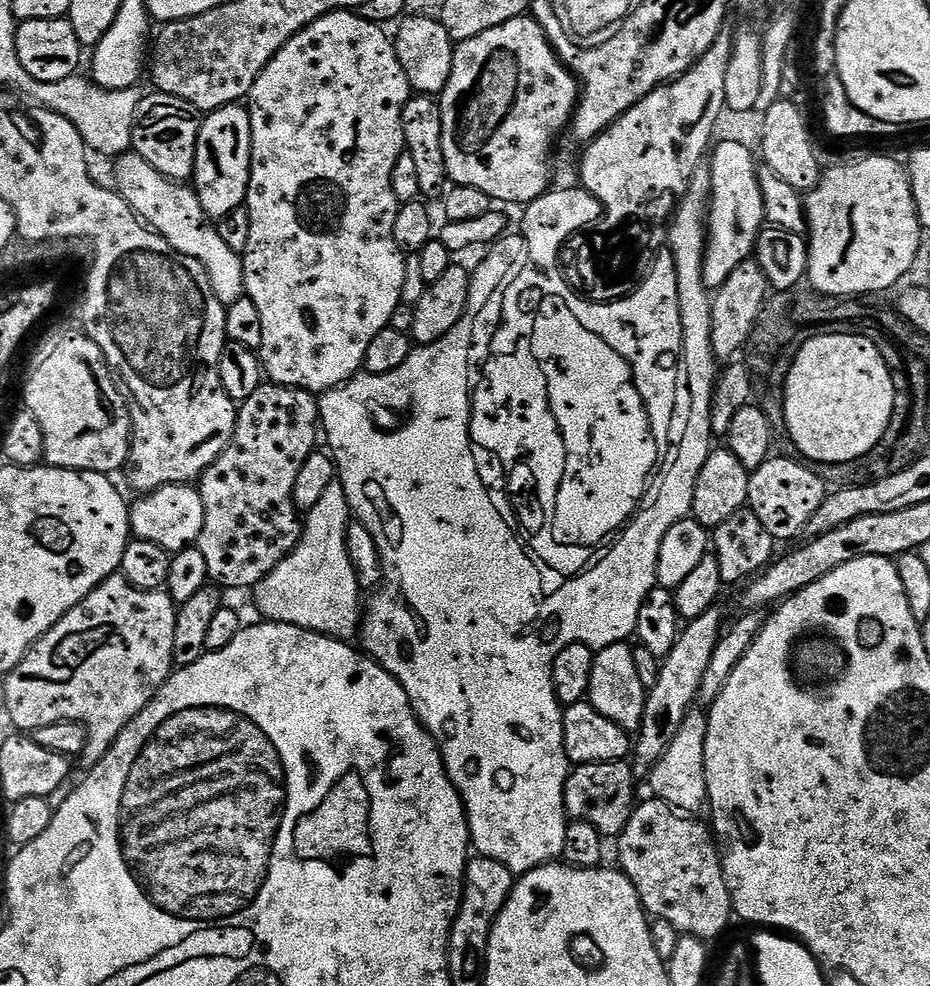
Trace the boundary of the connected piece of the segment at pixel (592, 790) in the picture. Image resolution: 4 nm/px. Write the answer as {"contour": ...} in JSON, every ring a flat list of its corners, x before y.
{"contour":[[615,760,605,764,581,764,573,767,564,787,564,811,572,820,581,820,594,826,605,838,619,837,628,825,632,809,637,803,636,784,628,760]]}

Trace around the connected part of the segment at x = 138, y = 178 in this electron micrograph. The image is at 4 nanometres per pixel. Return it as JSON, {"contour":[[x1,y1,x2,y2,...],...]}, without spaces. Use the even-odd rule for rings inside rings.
{"contour":[[129,150,123,156,115,157,117,191,120,197,132,207,132,211,144,221,147,227,157,232,178,254,186,254,186,258,194,258,206,270,210,278,210,286,225,306,238,302,245,296,244,291,244,257,241,253,230,250,226,242,222,242,219,227,208,219,202,210,195,191,183,183,168,180,150,162,146,162]]}

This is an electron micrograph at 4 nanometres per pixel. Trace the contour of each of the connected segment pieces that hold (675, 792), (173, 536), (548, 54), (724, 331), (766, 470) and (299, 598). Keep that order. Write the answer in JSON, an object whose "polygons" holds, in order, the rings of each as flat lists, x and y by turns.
{"polygons":[[[693,710,686,714,678,734,674,734,674,742,670,742,670,746,650,773,651,795,684,814,696,814,700,807,705,807,708,799,708,787,706,786,708,712,700,711,702,712]],[[171,484,141,495,137,504,131,505,128,522,135,539,152,542,173,554,193,547,204,529,204,507,199,487,192,484]],[[525,14,514,18,510,22,502,22,502,26,494,26,482,34,478,34,469,40,459,41,455,45,454,66,450,70,450,82,446,82,443,92,438,97,440,113,442,114,442,154,446,154,446,170,452,184,462,186,474,186,474,190,482,190,493,202,500,200,504,204,520,204,527,206,532,200,549,191,552,180,552,147,560,136,560,131,567,129,572,123,572,113,576,111,576,102,580,99,581,87,575,76,568,71,552,44,548,41,548,35,544,28,531,15]],[[749,258,726,278,722,287,715,289,712,296,712,313,710,314,710,342,712,354,717,361,728,362,745,351,749,347,753,333,756,331,756,323,766,307,770,289,766,274,762,274,762,266,754,258]],[[768,459,761,468,749,475,747,507,758,514,762,526,770,530,777,542,784,542,794,539,799,532,803,533,807,529,810,518,814,518,818,506,822,506,826,489,823,482,808,469,811,467,807,463,799,459,776,459]],[[339,482,332,484,322,493,322,499,306,513,302,524,300,541,294,550,266,578,258,581,251,589,250,596,256,599,256,608,265,621,273,624,289,624,302,630,317,632,335,640,352,642,357,639,362,623,362,589,358,586,358,578,354,574,354,566,350,562,350,554,346,554,346,530,353,519,352,507,348,504,346,490]]]}

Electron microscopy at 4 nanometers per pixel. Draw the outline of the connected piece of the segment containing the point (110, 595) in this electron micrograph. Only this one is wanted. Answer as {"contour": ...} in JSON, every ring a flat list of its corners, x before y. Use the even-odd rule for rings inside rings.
{"contour":[[123,574,106,577,91,594,86,598,82,598,82,602,78,602,78,606,74,606,74,610,70,610,66,613,66,615,26,653,20,665,17,666,13,672,7,673,7,675,3,677,4,708,8,711,8,716,12,719,13,726,16,727,13,729,19,730,24,734,31,734,37,732,42,726,54,726,54,722,66,722,69,720,75,724,82,724,88,729,88,741,84,747,82,757,82,763,85,764,85,769,90,770,95,764,102,762,102,758,114,746,114,742,120,737,125,726,127,726,151,700,156,699,160,688,168,681,168,677,171,676,174,671,172,655,174,654,174,626,176,625,177,607,177,604,172,601,167,591,157,590,155,592,143,592,134,587]]}

